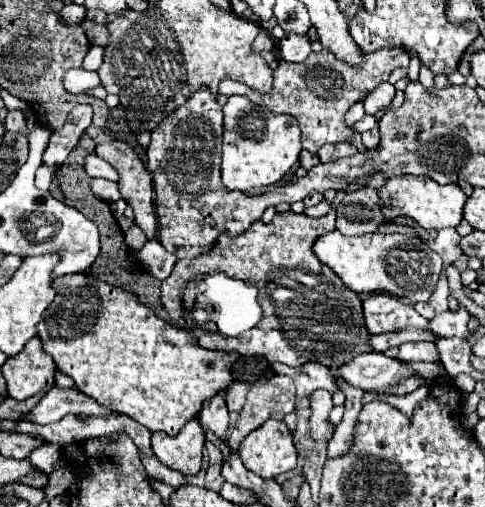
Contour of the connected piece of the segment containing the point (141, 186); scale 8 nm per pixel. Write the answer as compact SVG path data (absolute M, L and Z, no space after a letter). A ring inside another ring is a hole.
M103 141L101 145L97 145L95 153L105 159L107 163L111 163L117 173L119 173L119 191L121 191L121 199L127 201L127 205L131 205L133 213L135 213L135 223L143 229L143 233L147 237L155 237L157 233L157 219L155 219L155 211L153 211L153 187L151 187L151 173L145 169L141 157L137 155L137 151L123 141Z

